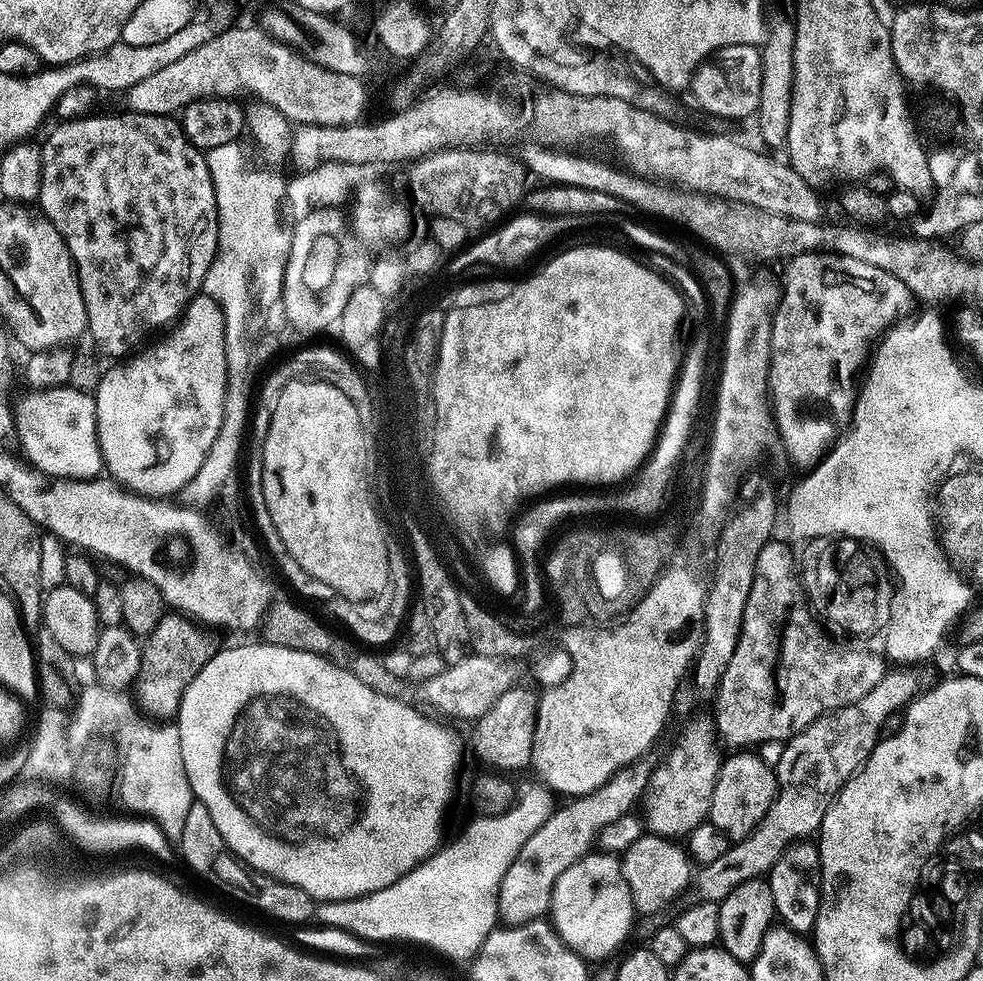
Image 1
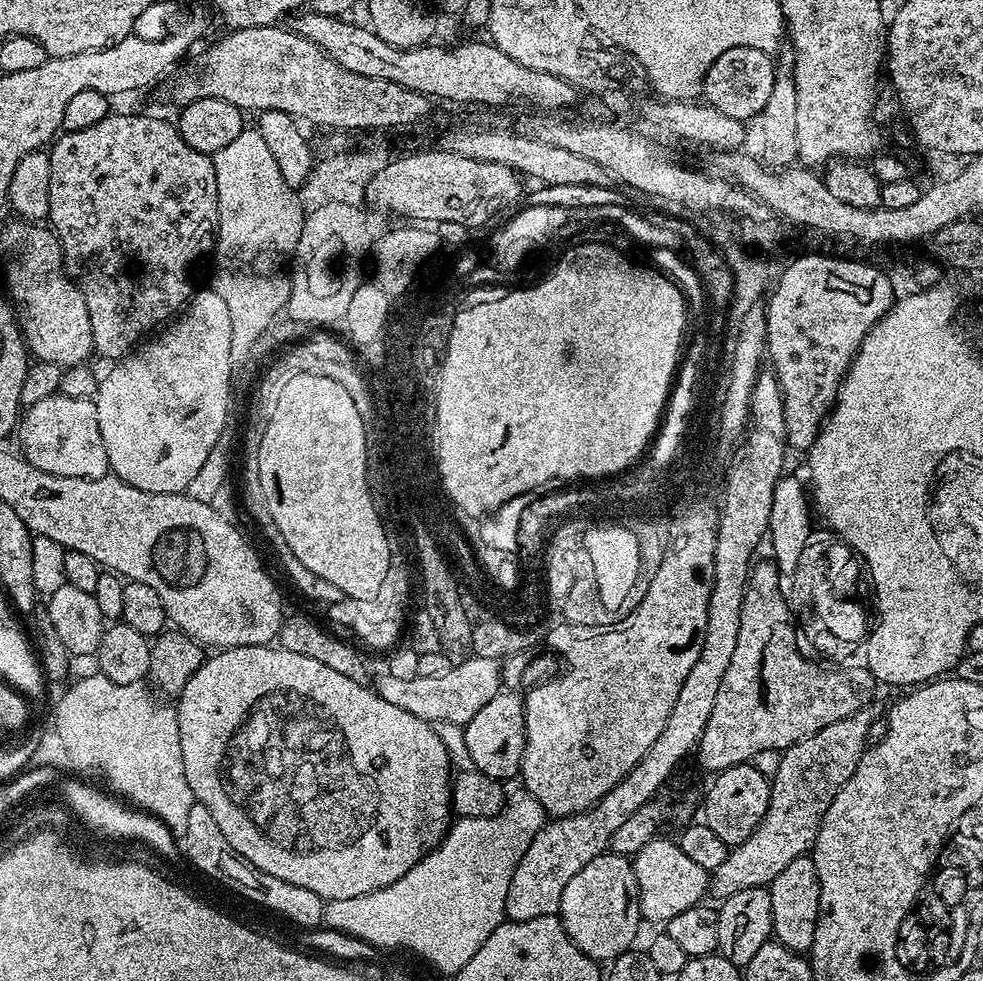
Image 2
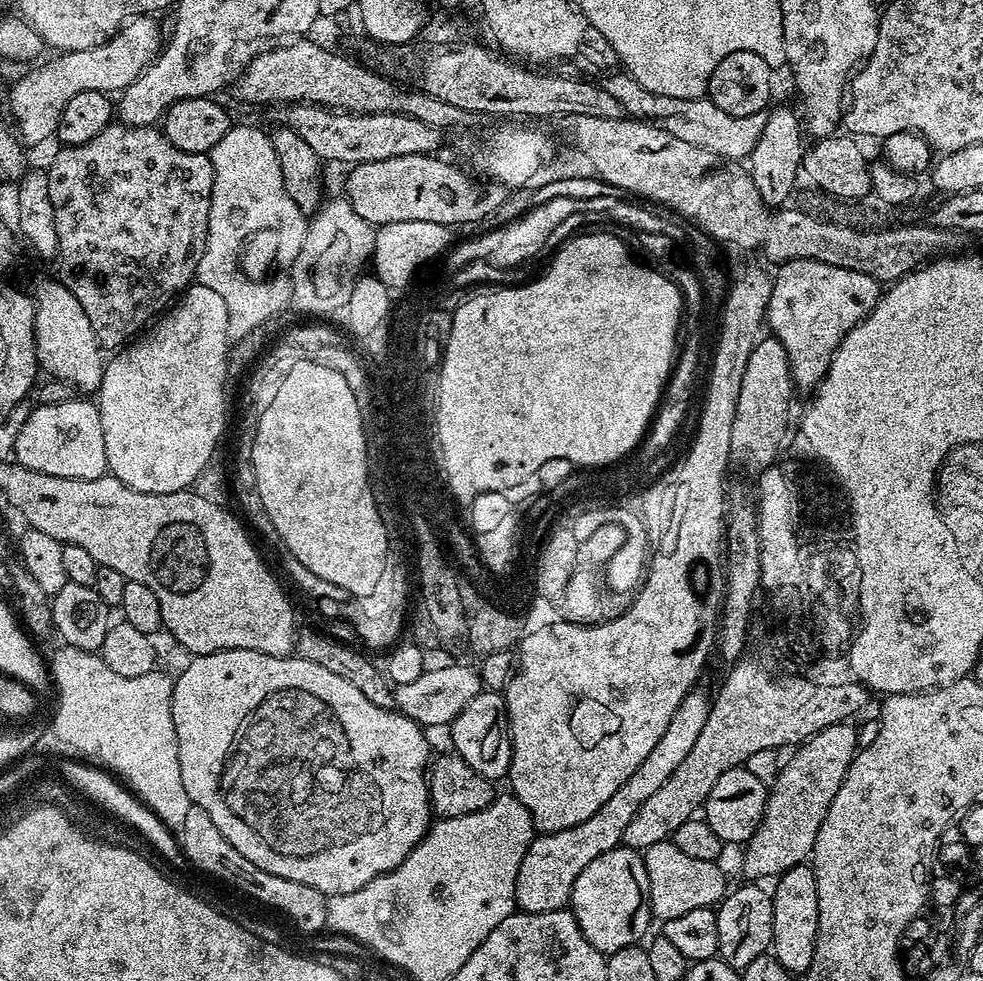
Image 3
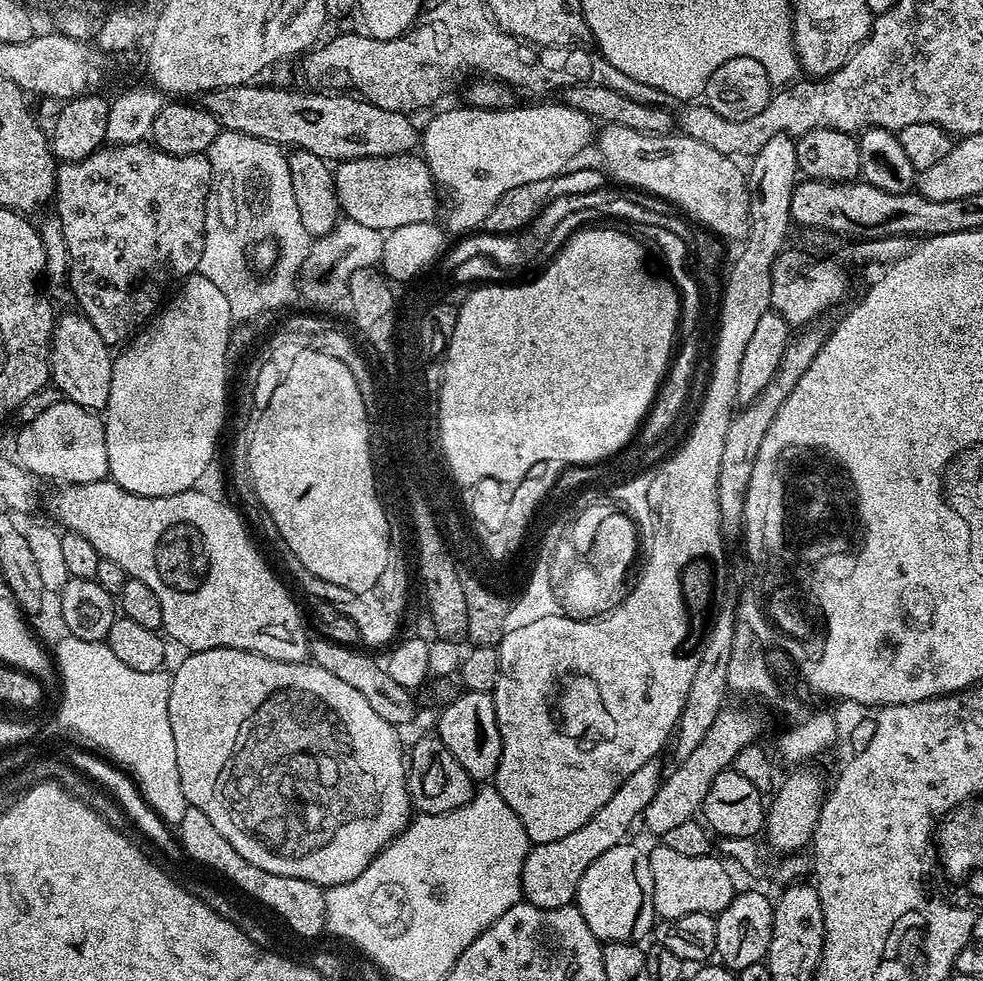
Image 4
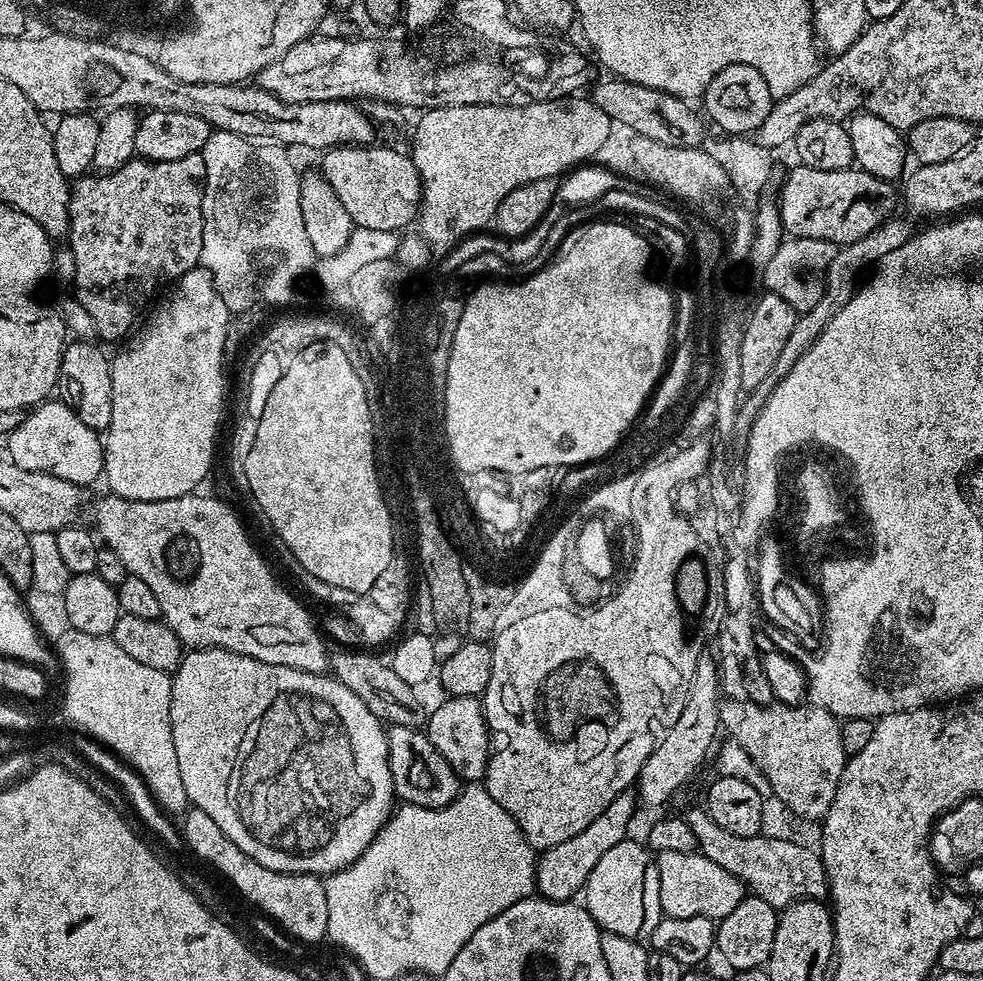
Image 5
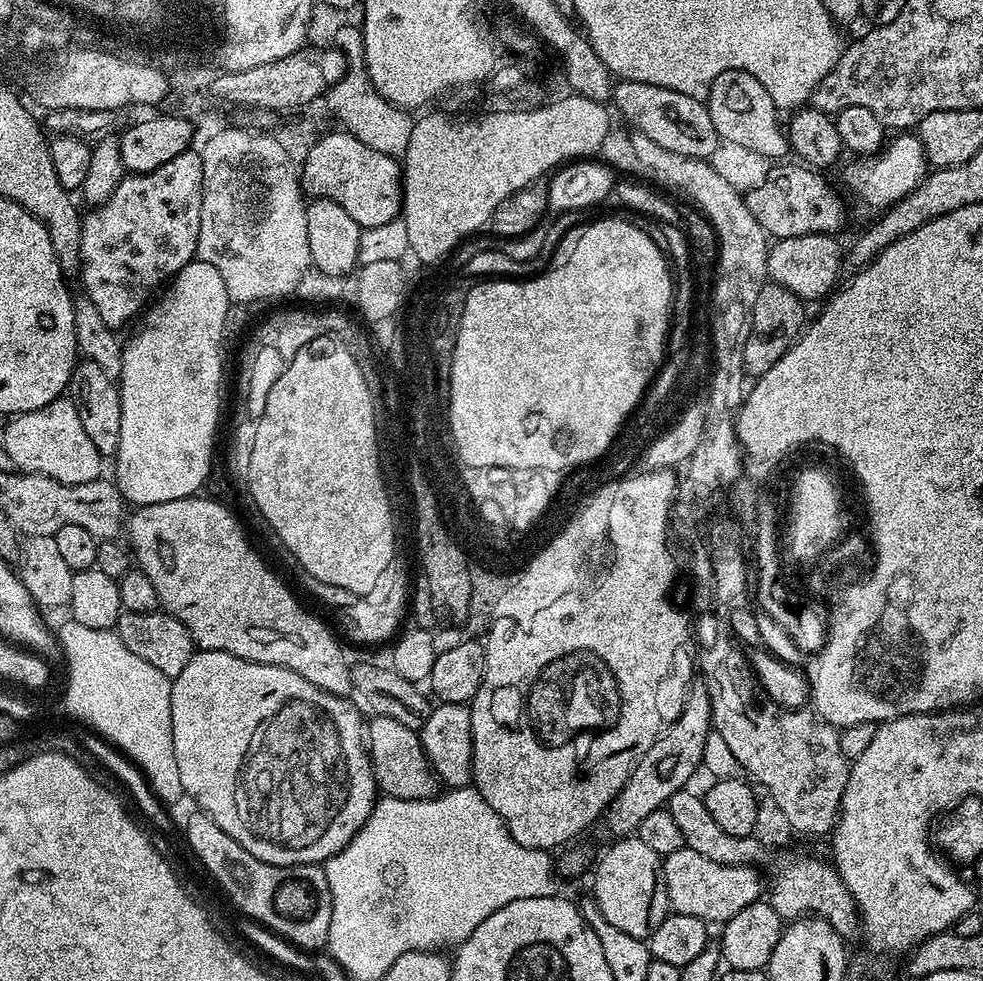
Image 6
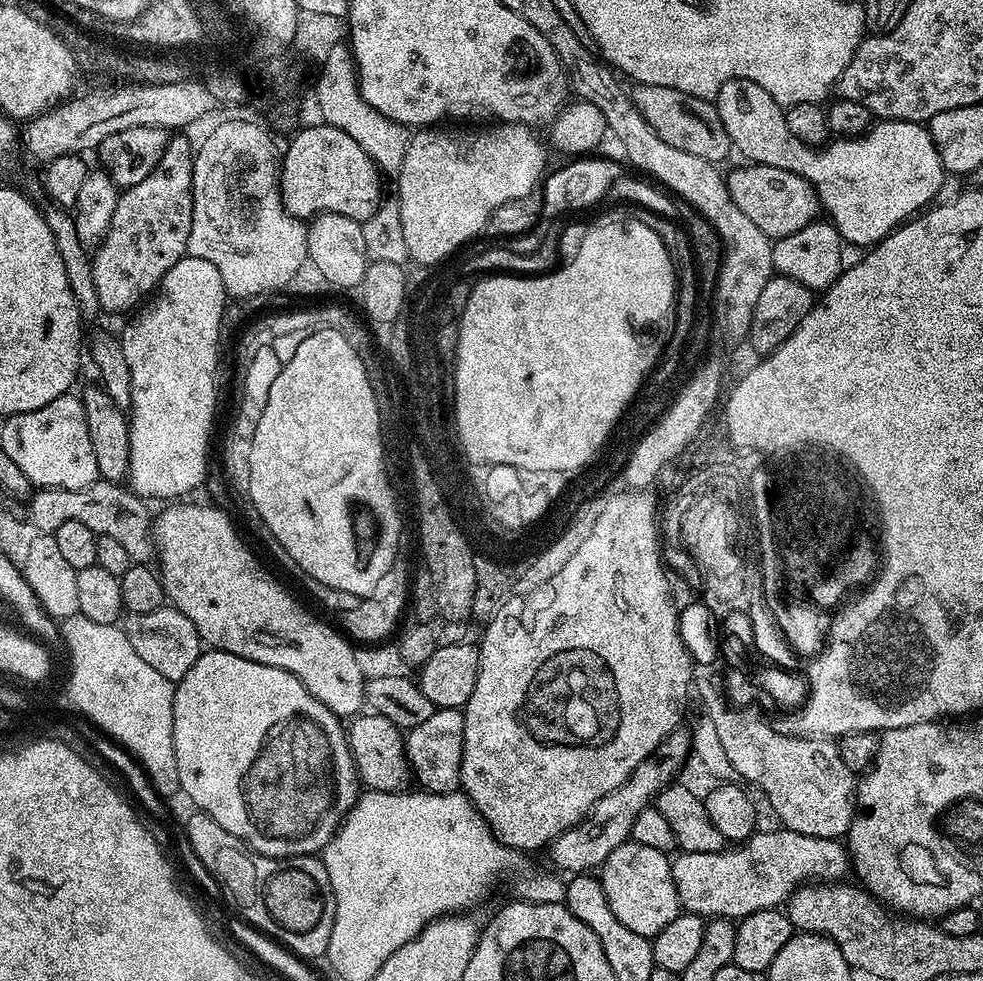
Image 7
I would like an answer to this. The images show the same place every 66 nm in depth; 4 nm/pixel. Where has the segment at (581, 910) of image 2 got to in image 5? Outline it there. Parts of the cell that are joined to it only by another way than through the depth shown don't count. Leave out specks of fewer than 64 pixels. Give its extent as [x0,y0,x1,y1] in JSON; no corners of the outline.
[582,838,662,942]

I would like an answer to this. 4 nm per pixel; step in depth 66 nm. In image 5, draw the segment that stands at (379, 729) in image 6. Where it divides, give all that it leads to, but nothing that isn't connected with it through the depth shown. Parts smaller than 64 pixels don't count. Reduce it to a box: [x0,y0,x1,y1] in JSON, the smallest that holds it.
[387,725,462,808]

